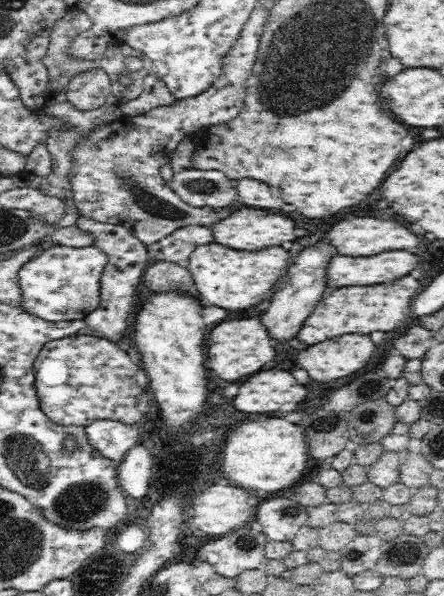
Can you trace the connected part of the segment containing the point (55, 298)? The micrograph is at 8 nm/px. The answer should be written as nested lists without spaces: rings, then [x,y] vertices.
[[[56,244],[21,266],[18,272],[18,286],[22,293],[20,305],[27,313],[35,314],[45,321],[73,321],[75,318],[85,320],[100,304],[100,277],[106,263],[107,256],[94,245],[77,249]]]

